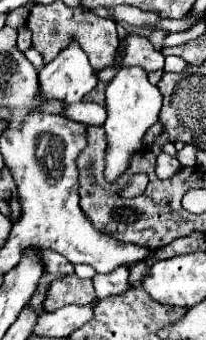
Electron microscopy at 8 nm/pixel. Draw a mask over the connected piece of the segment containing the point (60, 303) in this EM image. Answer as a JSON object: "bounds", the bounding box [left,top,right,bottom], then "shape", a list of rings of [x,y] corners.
{"bounds":[45,274,95,312],"shape":[[[71,274],[55,280],[49,286],[45,310],[53,312],[67,304],[89,304],[93,300],[95,300],[95,292],[93,292],[91,280],[79,280],[75,274]]]}

